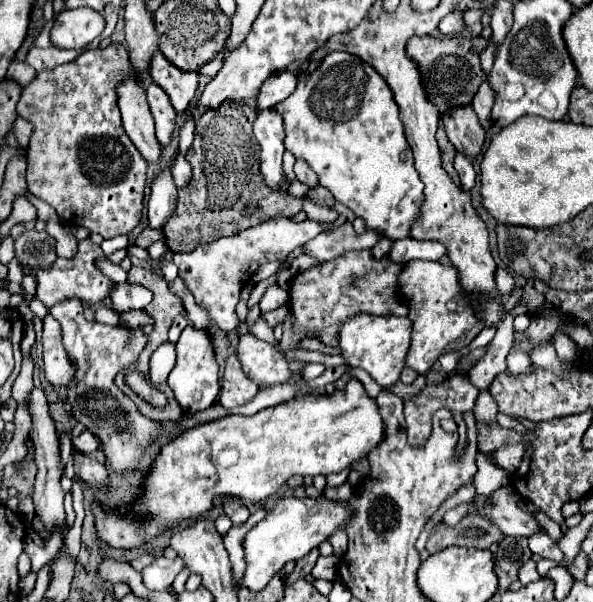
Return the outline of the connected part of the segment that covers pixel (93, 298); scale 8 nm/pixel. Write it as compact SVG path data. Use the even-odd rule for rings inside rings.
M83 240L83 242L79 242L79 252L73 260L57 258L55 264L51 264L49 268L21 266L21 270L23 270L23 274L33 274L37 278L35 298L41 300L47 308L51 308L55 302L61 302L63 298L79 298L87 304L99 304L103 298L109 296L109 292L113 288L113 282L109 278L105 278L95 266L95 260L101 256L103 256L103 250L97 244L91 244L91 240Z

